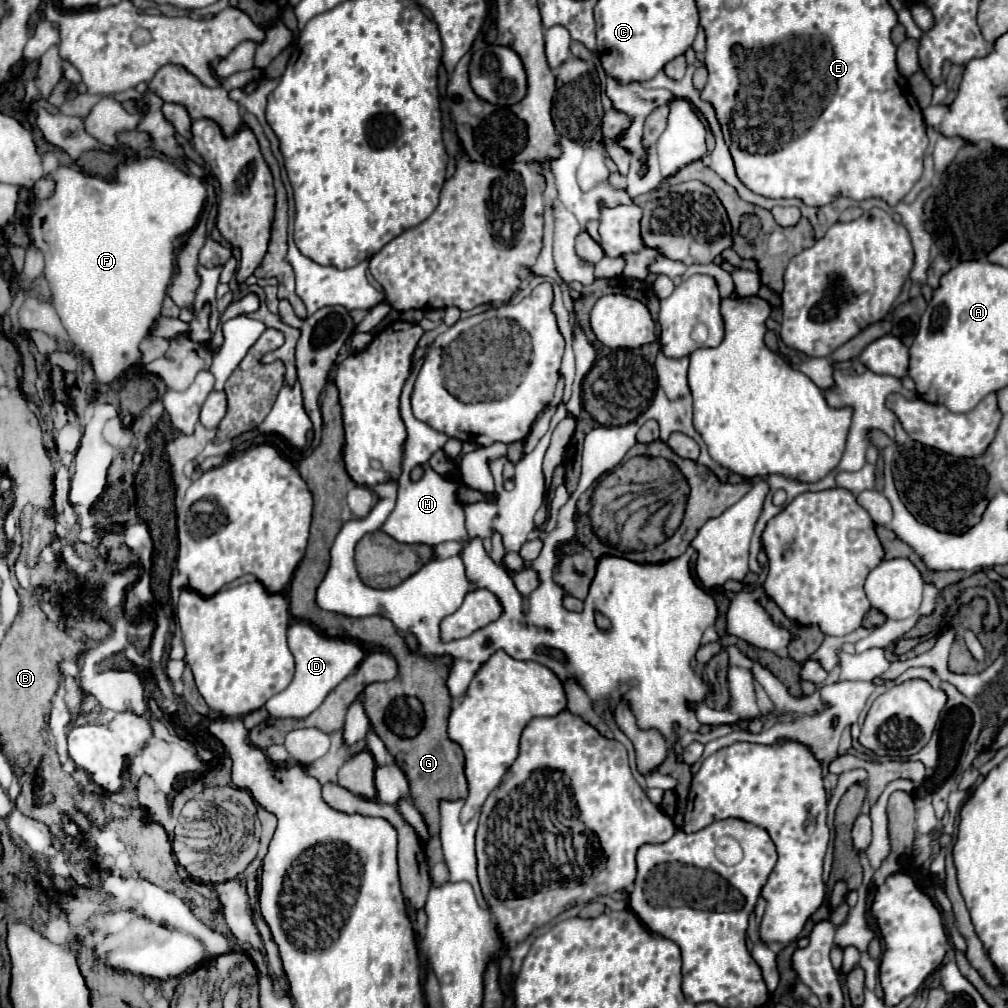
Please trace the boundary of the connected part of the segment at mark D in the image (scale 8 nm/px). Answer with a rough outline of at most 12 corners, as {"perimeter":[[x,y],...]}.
{"perimeter":[[306,622],[288,628],[296,674],[264,708],[306,718],[364,650],[322,636]]}

